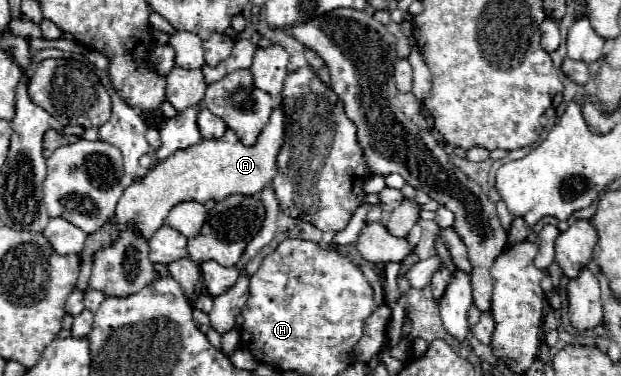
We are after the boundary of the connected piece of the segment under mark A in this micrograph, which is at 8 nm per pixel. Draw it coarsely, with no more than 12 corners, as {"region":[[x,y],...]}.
{"region":[[281,103],[255,145],[233,129],[133,181],[95,255],[135,219],[149,239],[181,201],[261,193],[279,173]]}

